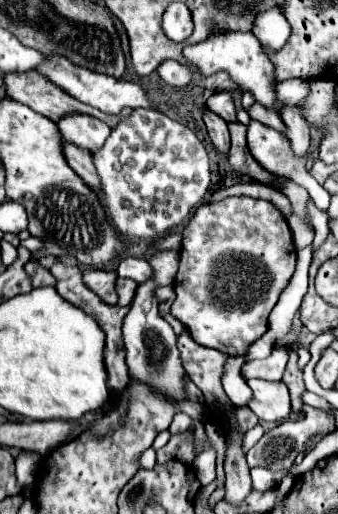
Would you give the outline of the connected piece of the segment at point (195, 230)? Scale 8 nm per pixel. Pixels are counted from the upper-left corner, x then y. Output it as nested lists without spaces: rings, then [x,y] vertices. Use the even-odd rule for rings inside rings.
[[[230,196],[220,202],[202,204],[182,232],[182,254],[180,270],[174,280],[176,302],[172,304],[172,312],[198,344],[228,356],[242,356],[248,346],[268,330],[268,314],[278,302],[280,292],[288,286],[294,274],[294,264],[296,252],[292,232],[286,218],[272,202]]]

